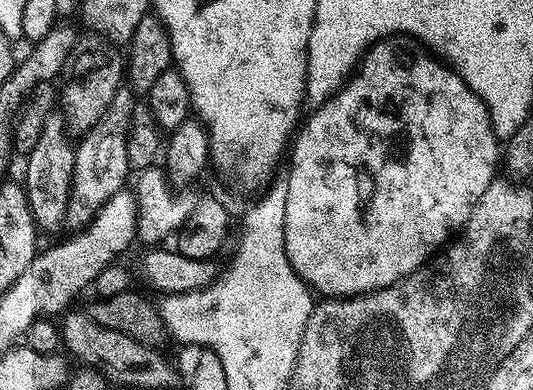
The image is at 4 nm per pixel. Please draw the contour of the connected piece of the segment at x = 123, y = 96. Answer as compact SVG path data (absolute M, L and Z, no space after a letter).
M122 87L114 95L114 99L110 103L110 107L102 115L102 119L93 127L89 133L83 134L79 138L79 143L75 146L74 152L74 171L72 172L72 190L68 196L68 206L64 215L65 226L72 228L72 231L83 231L92 220L96 218L96 213L107 203L110 198L118 192L119 189L125 188L124 181L130 176L128 168L128 160L126 159L126 135L128 134L128 124L130 123L130 115L132 114L132 106L134 97L127 88Z

